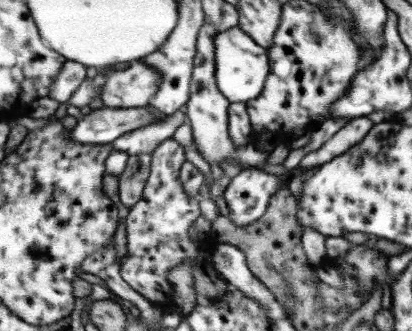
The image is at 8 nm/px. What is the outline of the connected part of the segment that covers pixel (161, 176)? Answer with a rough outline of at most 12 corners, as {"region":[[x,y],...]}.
{"region":[[186,150],[153,152],[127,221],[124,280],[177,312],[171,272],[194,264],[198,304],[231,289],[194,239],[200,199],[184,188]]}

